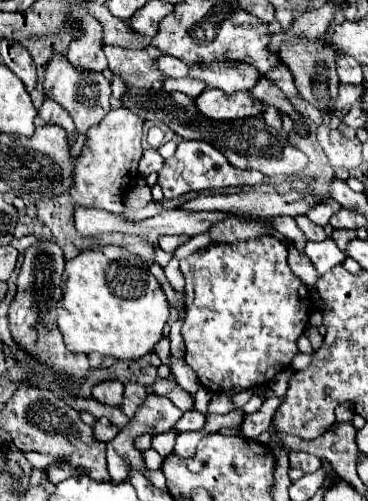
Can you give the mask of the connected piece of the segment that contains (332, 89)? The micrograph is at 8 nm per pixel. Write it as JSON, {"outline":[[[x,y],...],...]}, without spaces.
{"outline":[[[298,38],[294,42],[284,42],[280,46],[278,54],[282,56],[284,64],[290,68],[300,96],[304,100],[308,100],[312,106],[316,106],[318,110],[330,112],[334,102],[336,102],[338,86],[340,86],[340,80],[338,80],[338,74],[336,74],[334,48],[326,46],[326,42],[322,42],[322,38],[316,38],[312,42],[306,40],[306,38]]]}

